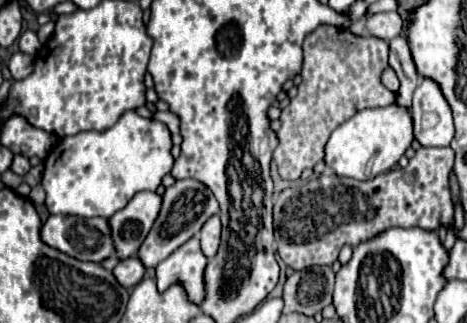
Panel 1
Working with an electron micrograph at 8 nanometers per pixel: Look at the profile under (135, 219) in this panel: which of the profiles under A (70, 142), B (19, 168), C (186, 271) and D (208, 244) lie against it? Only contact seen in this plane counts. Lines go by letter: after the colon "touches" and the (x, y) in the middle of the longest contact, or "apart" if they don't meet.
A: touches (130, 199)
B: apart
C: apart
D: apart

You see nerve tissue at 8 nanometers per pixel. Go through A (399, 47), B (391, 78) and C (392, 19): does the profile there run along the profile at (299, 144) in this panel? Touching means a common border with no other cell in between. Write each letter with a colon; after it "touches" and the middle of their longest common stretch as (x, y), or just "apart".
A: touches (387, 53)
B: touches (382, 83)
C: touches (366, 36)

